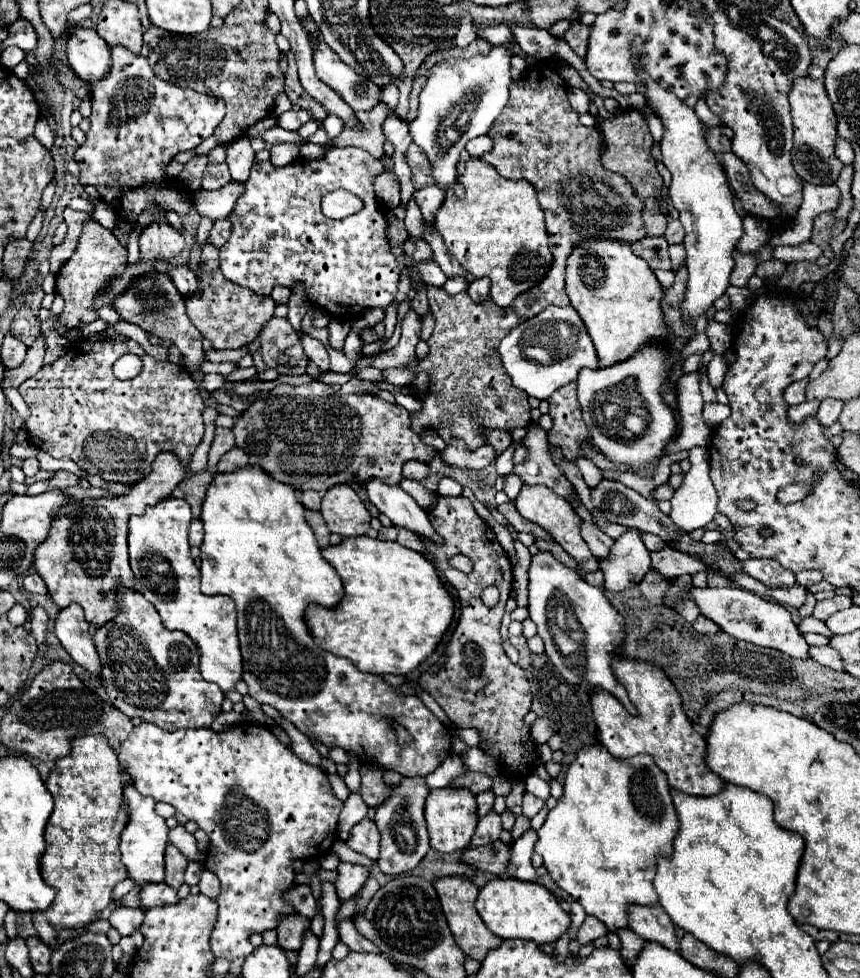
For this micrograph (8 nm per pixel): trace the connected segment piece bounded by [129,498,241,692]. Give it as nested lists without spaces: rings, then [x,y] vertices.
[[[169,498],[161,500],[157,506],[147,508],[145,516],[131,516],[129,520],[129,562],[137,580],[137,592],[141,592],[159,612],[167,630],[185,632],[197,646],[201,656],[201,676],[207,682],[215,682],[223,692],[233,690],[241,680],[241,652],[237,640],[237,624],[235,624],[235,604],[227,596],[203,596],[199,590],[201,572],[195,566],[195,560],[189,552],[187,532],[191,524],[191,508],[185,500]]]

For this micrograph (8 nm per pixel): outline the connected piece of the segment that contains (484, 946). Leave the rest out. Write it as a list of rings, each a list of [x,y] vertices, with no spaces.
[[[453,876],[453,878],[445,878],[445,880],[437,880],[435,890],[439,894],[443,912],[447,916],[449,928],[451,928],[451,934],[453,934],[457,946],[465,952],[465,956],[481,962],[487,956],[489,950],[501,946],[501,938],[493,936],[493,932],[489,932],[489,928],[485,926],[485,922],[481,920],[481,916],[475,910],[475,900],[479,896],[479,888],[475,884],[469,884],[467,880],[461,880],[461,878]]]

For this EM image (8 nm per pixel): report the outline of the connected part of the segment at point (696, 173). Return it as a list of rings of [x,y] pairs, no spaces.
[[[637,64],[637,76],[643,82],[643,96],[647,106],[655,112],[655,116],[663,122],[665,134],[661,140],[663,164],[673,176],[669,186],[669,196],[673,206],[679,210],[679,220],[685,226],[685,250],[687,250],[687,270],[689,284],[685,292],[685,300],[681,304],[683,316],[687,316],[687,324],[695,326],[695,320],[727,290],[729,276],[733,272],[733,250],[737,240],[743,234],[741,216],[733,206],[733,190],[727,182],[727,174],[717,158],[717,154],[709,148],[703,136],[703,124],[697,118],[695,110],[689,108],[683,100],[673,96],[673,92],[661,88],[655,80],[651,80],[643,66]]]

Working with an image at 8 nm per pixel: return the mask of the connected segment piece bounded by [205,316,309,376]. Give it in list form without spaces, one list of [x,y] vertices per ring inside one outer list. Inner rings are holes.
[[[273,316],[265,328],[261,330],[259,338],[255,340],[255,344],[251,346],[245,346],[241,350],[207,350],[205,352],[205,358],[211,360],[211,362],[239,362],[239,358],[243,358],[245,354],[253,354],[255,350],[261,352],[267,368],[273,368],[277,370],[279,374],[293,374],[293,376],[301,376],[307,372],[307,366],[309,366],[309,358],[305,356],[303,352],[303,346],[301,346],[301,340],[297,336],[297,332],[291,328],[291,324],[287,322],[287,318],[277,318]]]

